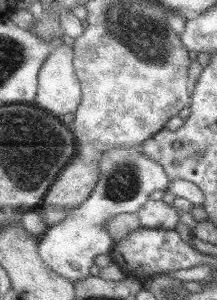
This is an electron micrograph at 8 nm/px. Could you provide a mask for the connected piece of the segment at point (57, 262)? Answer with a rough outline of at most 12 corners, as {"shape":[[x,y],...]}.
{"shape":[[142,145],[112,148],[92,194],[39,237],[74,281],[113,248],[107,221],[171,182]]}

